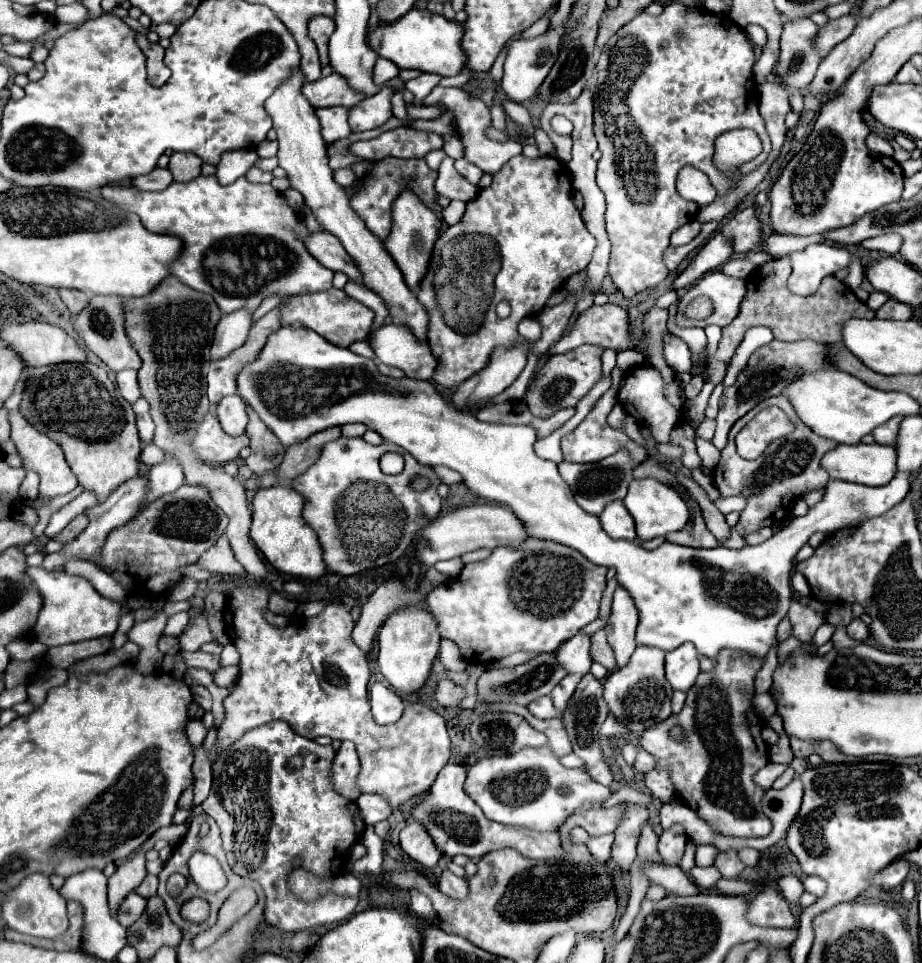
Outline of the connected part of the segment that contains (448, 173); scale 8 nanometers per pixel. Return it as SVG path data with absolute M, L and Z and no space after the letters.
M446 156L438 168L436 192L450 198L450 200L464 200L470 202L478 194L478 186L470 184L464 176L460 176L454 168L454 158Z

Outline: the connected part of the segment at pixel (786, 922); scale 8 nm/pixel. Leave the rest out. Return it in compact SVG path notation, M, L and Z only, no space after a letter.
M764 886L762 892L748 902L748 920L756 926L772 928L794 928L796 918L784 900L784 896L774 886Z

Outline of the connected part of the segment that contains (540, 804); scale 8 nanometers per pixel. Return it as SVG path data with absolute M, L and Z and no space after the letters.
M522 748L520 752L512 756L492 756L492 758L482 758L468 770L468 778L464 784L464 790L476 804L482 808L482 812L502 824L512 824L512 826L524 826L530 830L558 830L564 820L574 814L576 810L592 804L592 802L604 802L610 796L610 790L598 782L594 782L586 772L582 770L570 770L564 768L554 752L550 748Z

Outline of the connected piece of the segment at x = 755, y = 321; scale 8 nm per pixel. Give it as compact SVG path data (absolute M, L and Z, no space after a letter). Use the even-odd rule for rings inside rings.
M776 258L776 260L768 260L766 264L758 266L748 278L746 278L746 296L742 300L740 312L738 316L732 320L732 324L728 324L726 328L722 328L722 340L718 344L718 352L714 354L714 358L708 360L708 368L706 368L706 384L702 388L702 392L694 398L694 400L686 400L684 404L684 414L688 418L688 422L696 428L702 420L704 420L704 408L708 404L710 392L716 384L720 384L726 376L728 364L736 352L736 348L740 346L744 332L748 328L754 326L768 326L774 334L774 338L784 340L784 342L794 342L794 340L806 340L812 338L816 342L822 344L834 344L842 340L842 326L846 320L850 318L874 318L874 312L856 298L856 294L836 276L826 276L820 284L820 288L816 290L816 294L812 296L796 296L788 290L786 280L792 272L790 260L788 258Z

